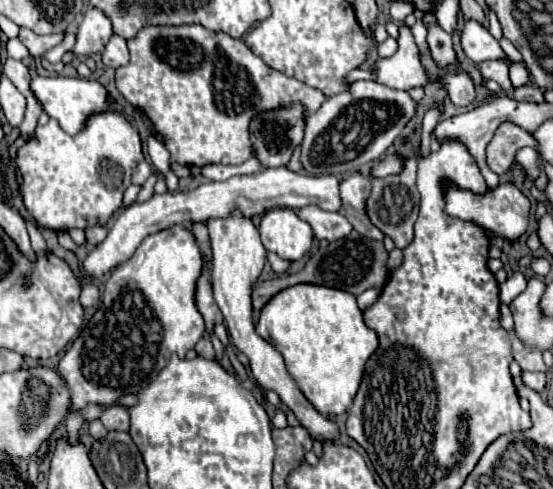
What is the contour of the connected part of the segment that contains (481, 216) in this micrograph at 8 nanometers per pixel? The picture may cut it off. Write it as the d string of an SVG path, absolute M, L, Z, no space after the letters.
M445 181L443 197L445 197L445 213L449 213L451 217L459 217L463 221L475 223L485 235L493 233L507 241L517 241L529 229L531 201L513 181L497 185L495 189L487 189L485 193L473 193L467 189L459 189L455 183Z

